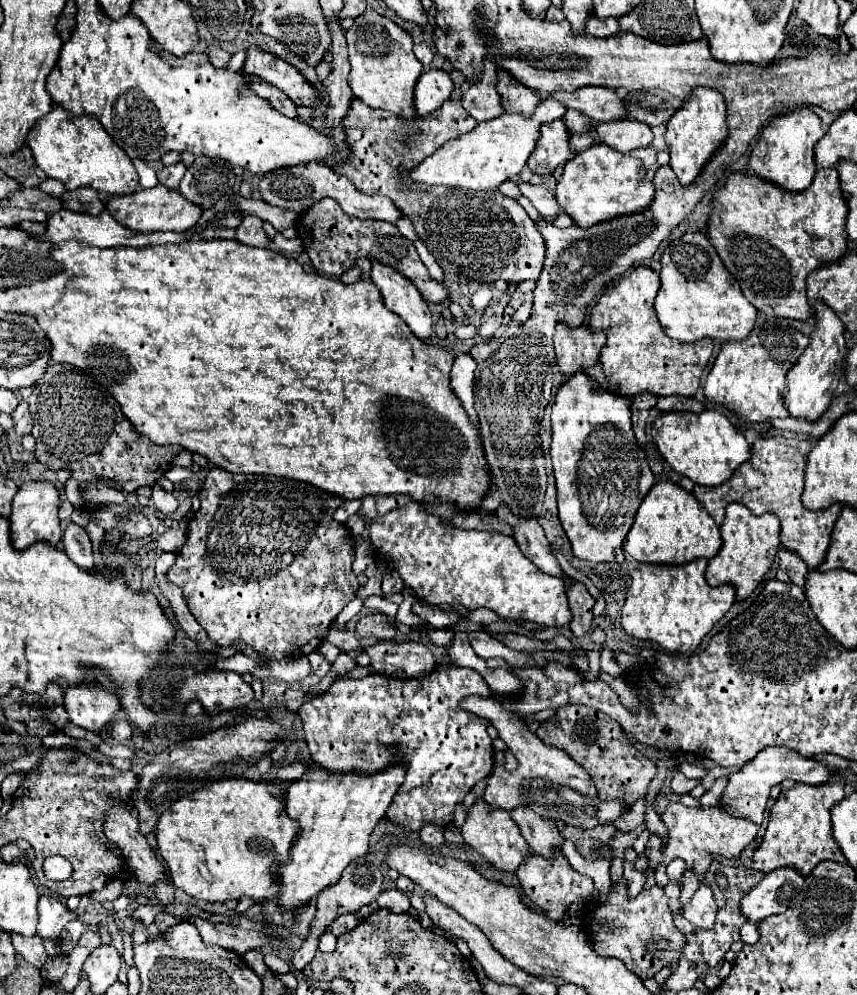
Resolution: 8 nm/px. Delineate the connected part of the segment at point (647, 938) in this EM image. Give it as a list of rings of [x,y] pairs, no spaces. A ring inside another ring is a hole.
[[[622,877],[618,885],[612,885],[606,903],[586,903],[582,909],[582,929],[598,955],[616,957],[640,979],[650,979],[660,969],[678,965],[686,937],[672,921],[668,897],[660,885],[642,889],[636,897],[630,897],[626,883]]]

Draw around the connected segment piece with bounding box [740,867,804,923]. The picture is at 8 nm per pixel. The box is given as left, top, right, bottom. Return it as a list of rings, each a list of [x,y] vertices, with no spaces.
[[[780,867],[770,871],[740,903],[740,911],[750,921],[760,923],[762,919],[784,913],[790,907],[790,899],[800,893],[804,877],[798,869]]]

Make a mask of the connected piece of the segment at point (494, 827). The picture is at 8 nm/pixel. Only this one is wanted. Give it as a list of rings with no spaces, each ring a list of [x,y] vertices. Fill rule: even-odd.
[[[478,797],[476,803],[470,807],[468,817],[464,821],[464,825],[460,827],[462,837],[468,845],[472,845],[478,853],[482,853],[486,857],[486,861],[494,863],[498,869],[510,871],[514,873],[518,869],[518,865],[522,863],[522,859],[528,855],[528,843],[524,841],[524,837],[520,835],[520,829],[516,829],[516,823],[512,821],[510,813],[500,809],[500,807],[492,807],[484,801],[484,797]]]

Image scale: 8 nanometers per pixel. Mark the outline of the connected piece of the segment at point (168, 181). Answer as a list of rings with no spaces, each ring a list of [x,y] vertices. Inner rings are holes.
[[[182,161],[172,163],[172,165],[164,165],[158,171],[158,181],[168,189],[178,189],[178,183],[182,181],[184,173],[186,173],[186,165]]]

